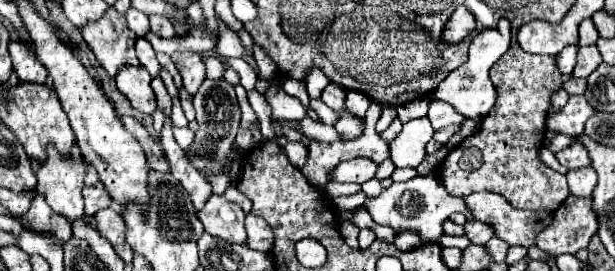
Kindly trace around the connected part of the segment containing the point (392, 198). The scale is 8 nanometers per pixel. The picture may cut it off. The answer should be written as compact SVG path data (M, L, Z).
M424 175L424 177L414 177L406 183L392 183L388 189L382 189L382 193L378 197L368 197L364 191L358 191L354 195L342 195L332 199L338 212L350 211L354 207L366 207L372 215L372 219L378 225L388 225L392 227L396 233L400 231L418 231L422 241L440 241L440 237L444 235L444 221L446 217L450 217L452 213L464 213L468 221L474 221L474 215L470 215L470 211L466 211L466 203L462 203L462 197L452 197L446 193L446 189L442 187L442 181L436 179L434 175Z

